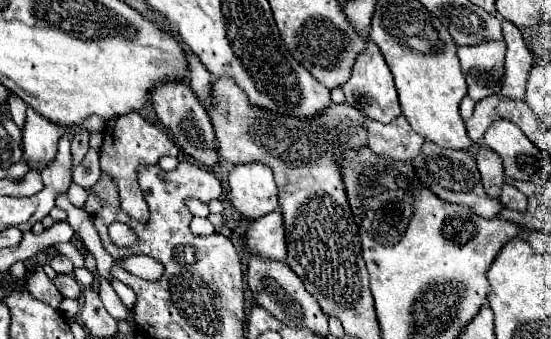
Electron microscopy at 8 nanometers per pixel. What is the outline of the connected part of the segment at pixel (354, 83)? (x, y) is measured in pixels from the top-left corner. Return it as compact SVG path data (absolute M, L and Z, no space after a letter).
M368 40L366 42L366 50L356 58L354 66L352 66L352 74L350 80L346 84L340 86L346 102L360 108L370 120L378 120L378 122L392 122L396 116L400 116L400 104L398 104L398 94L396 94L396 86L394 86L394 78L390 74L388 64L384 62L384 56L380 54L378 46Z

